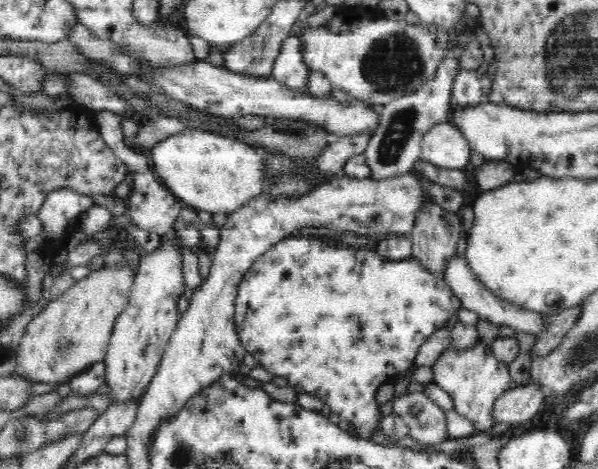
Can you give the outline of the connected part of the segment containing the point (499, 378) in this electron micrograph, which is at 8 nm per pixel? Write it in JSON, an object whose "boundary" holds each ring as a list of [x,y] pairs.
{"boundary":[[[478,340],[472,348],[454,350],[449,347],[430,367],[434,374],[434,383],[451,395],[457,413],[471,420],[476,433],[481,433],[493,426],[492,408],[495,399],[511,389],[511,378],[507,363],[500,362],[492,352],[492,347]]]}

